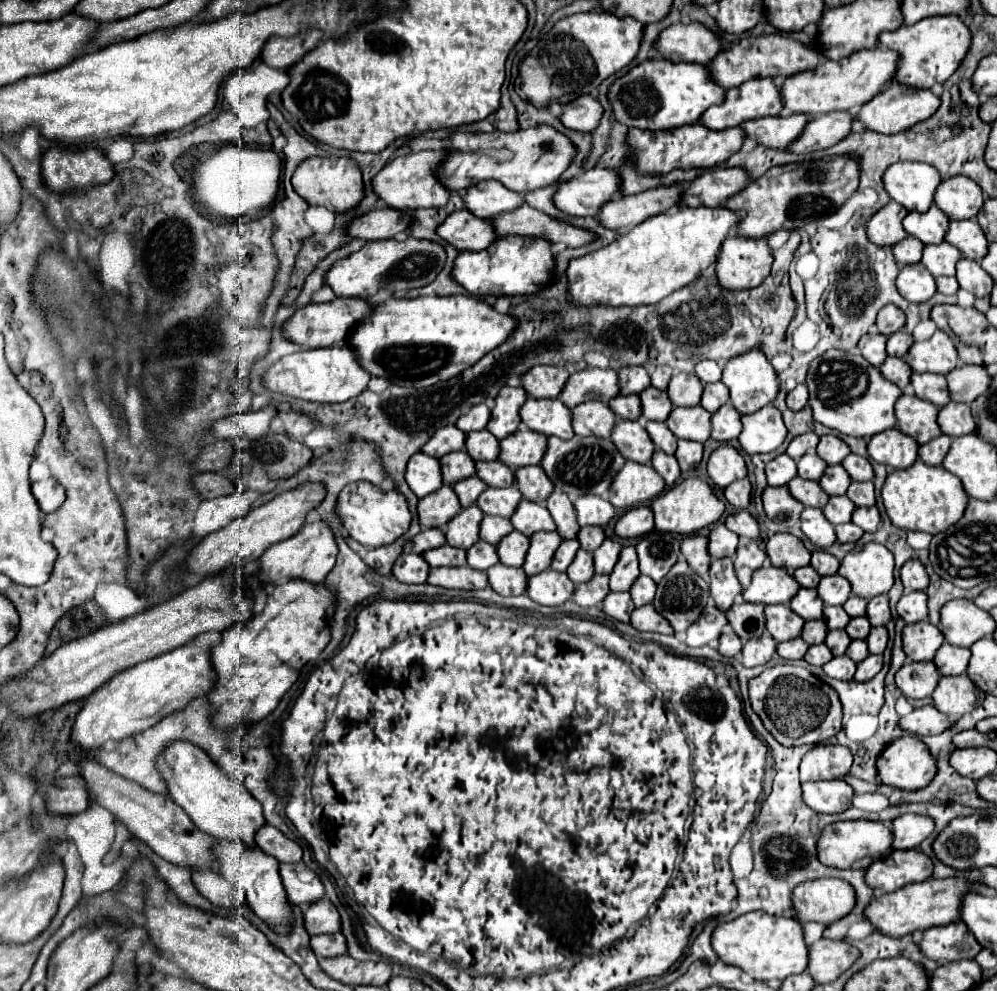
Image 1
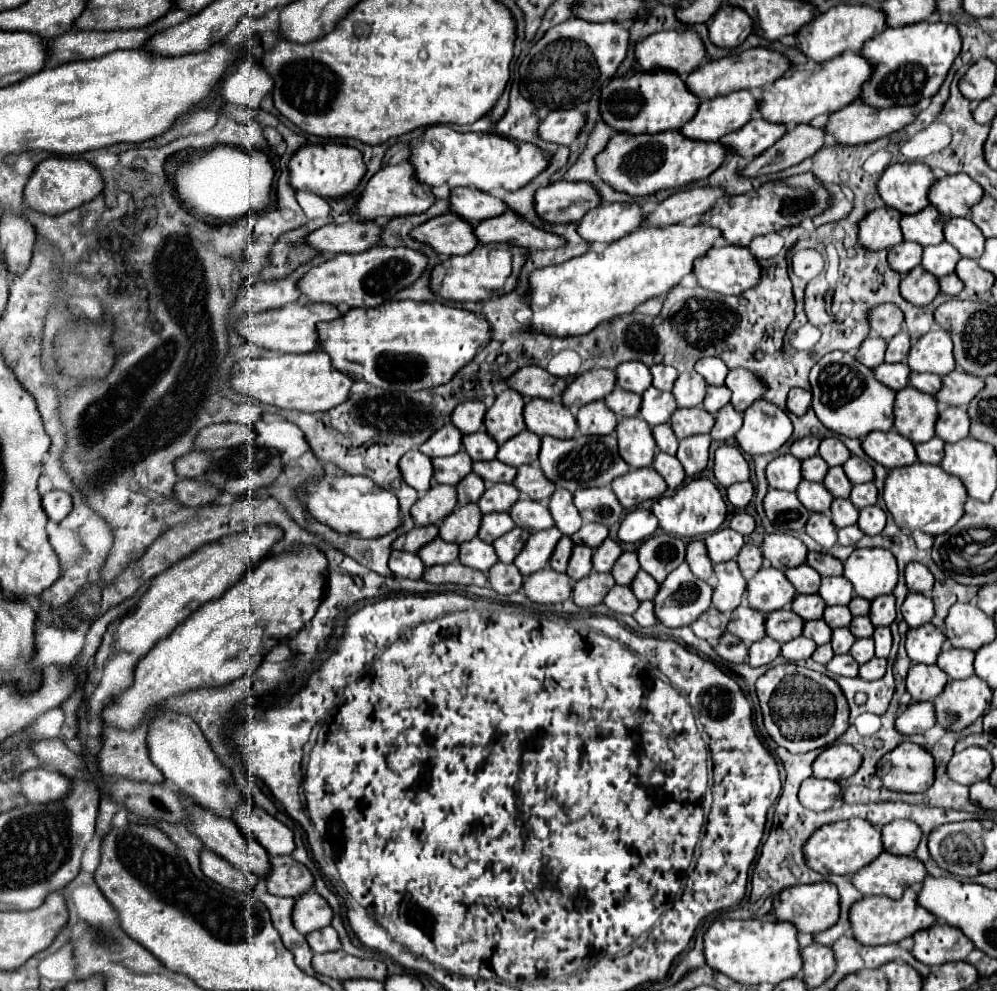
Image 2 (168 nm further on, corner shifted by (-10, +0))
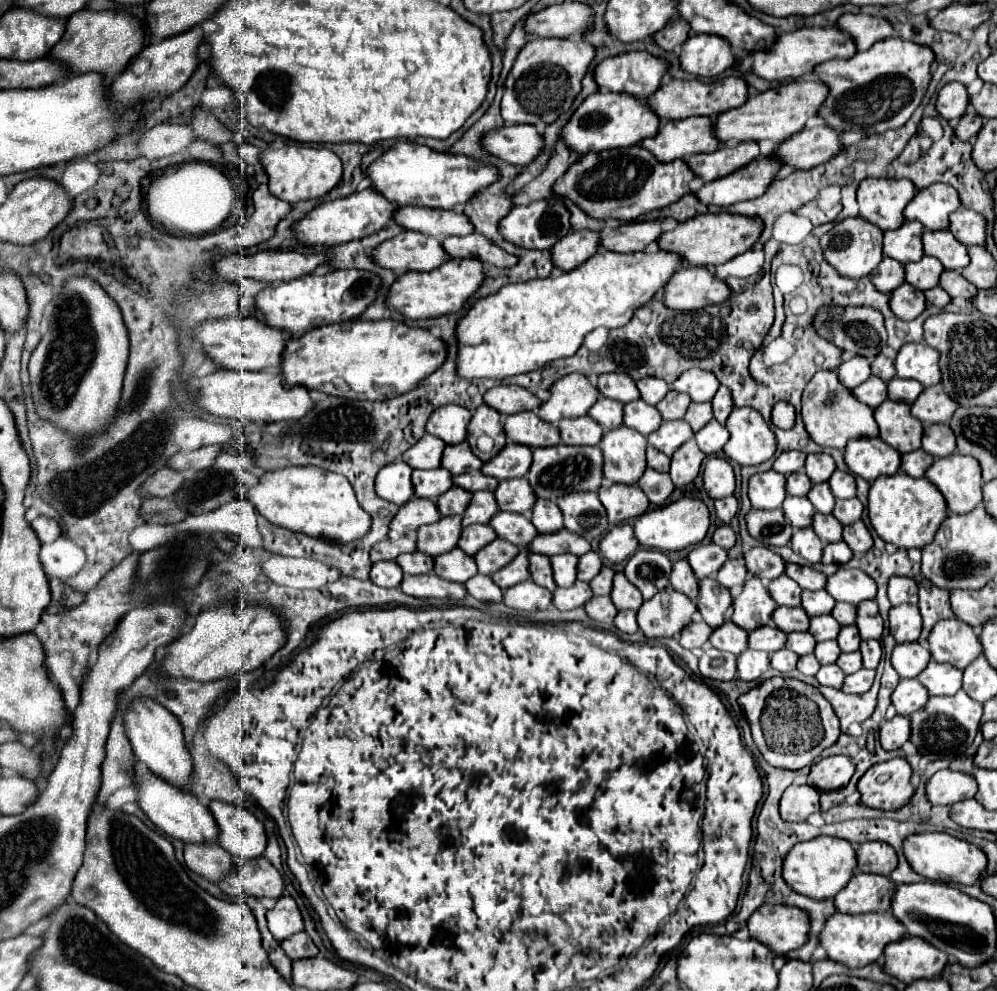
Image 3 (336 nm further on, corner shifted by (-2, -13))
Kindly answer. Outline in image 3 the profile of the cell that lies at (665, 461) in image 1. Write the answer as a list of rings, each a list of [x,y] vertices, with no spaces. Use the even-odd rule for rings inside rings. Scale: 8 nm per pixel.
[[[651,467],[645,469],[645,473],[637,481],[637,485],[647,495],[649,503],[653,503],[653,505],[663,505],[673,491],[673,481],[669,479],[669,473],[659,473]]]

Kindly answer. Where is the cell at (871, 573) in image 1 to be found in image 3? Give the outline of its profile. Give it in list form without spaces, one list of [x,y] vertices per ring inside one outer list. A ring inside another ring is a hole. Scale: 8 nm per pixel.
[[[837,569],[837,573],[827,577],[825,589],[835,601],[845,601],[851,605],[873,599],[877,593],[875,581],[859,569]]]

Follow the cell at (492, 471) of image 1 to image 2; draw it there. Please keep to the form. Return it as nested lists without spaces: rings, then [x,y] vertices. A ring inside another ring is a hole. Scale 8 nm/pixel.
[[[489,460],[489,462],[475,462],[473,464],[473,472],[479,474],[485,482],[513,482],[515,480],[515,474],[517,474],[517,468],[513,466],[507,466],[499,460]]]

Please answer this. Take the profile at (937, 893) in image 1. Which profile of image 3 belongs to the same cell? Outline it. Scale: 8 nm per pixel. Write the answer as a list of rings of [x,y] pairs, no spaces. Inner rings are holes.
[[[835,913],[825,921],[823,931],[819,933],[819,945],[827,951],[827,959],[841,963],[849,969],[859,969],[869,963],[879,963],[883,957],[883,947],[903,937],[903,927],[891,919],[891,915],[843,915]]]

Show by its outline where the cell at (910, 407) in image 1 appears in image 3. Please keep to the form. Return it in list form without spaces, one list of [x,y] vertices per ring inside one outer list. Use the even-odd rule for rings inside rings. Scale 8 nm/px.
[[[883,401],[875,409],[875,421],[879,425],[879,437],[895,447],[901,455],[921,447],[923,425],[909,411],[903,401]]]

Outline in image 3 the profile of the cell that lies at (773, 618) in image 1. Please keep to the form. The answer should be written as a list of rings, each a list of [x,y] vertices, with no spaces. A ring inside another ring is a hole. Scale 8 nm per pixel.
[[[759,627],[749,633],[749,649],[765,651],[767,655],[773,655],[775,651],[783,649],[785,641],[787,641],[787,635],[777,627]],[[771,647],[779,647],[779,649],[771,649]]]

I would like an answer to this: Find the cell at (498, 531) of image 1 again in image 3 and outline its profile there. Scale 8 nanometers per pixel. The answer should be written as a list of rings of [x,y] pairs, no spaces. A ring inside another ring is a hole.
[[[469,525],[469,527],[463,527],[457,547],[463,549],[467,555],[475,555],[475,551],[491,543],[495,537],[497,535],[495,531],[491,531],[489,525]]]

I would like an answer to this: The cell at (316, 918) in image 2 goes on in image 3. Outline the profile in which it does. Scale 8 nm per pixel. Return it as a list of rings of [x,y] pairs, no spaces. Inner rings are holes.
[[[281,895],[275,901],[275,907],[267,911],[269,931],[277,941],[287,939],[287,935],[295,935],[295,931],[303,931],[303,917],[289,895]]]

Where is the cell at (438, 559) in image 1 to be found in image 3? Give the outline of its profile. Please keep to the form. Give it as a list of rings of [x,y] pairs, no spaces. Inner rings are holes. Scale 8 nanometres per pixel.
[[[419,551],[403,553],[395,561],[399,563],[399,567],[403,569],[405,575],[421,575],[421,573],[431,573],[433,571],[433,557],[423,555]]]

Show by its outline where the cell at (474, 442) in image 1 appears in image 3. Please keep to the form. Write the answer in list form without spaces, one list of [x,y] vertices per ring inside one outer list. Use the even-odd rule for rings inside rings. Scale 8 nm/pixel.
[[[467,441],[459,443],[459,445],[447,445],[443,451],[443,459],[441,459],[441,467],[445,467],[451,475],[459,475],[471,469],[479,469],[483,463],[479,457],[475,457],[471,453],[471,447]]]

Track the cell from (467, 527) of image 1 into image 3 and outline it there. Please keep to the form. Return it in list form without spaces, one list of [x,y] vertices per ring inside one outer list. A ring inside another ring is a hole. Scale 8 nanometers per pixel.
[[[441,517],[431,525],[423,525],[417,529],[417,551],[427,553],[431,557],[441,555],[443,551],[451,551],[457,547],[461,535],[461,517]]]

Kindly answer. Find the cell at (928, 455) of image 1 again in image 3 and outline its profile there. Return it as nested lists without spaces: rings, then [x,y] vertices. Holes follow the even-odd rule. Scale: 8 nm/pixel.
[[[923,449],[901,455],[901,471],[907,473],[909,477],[923,477],[931,463],[933,463],[933,457],[927,455]]]

